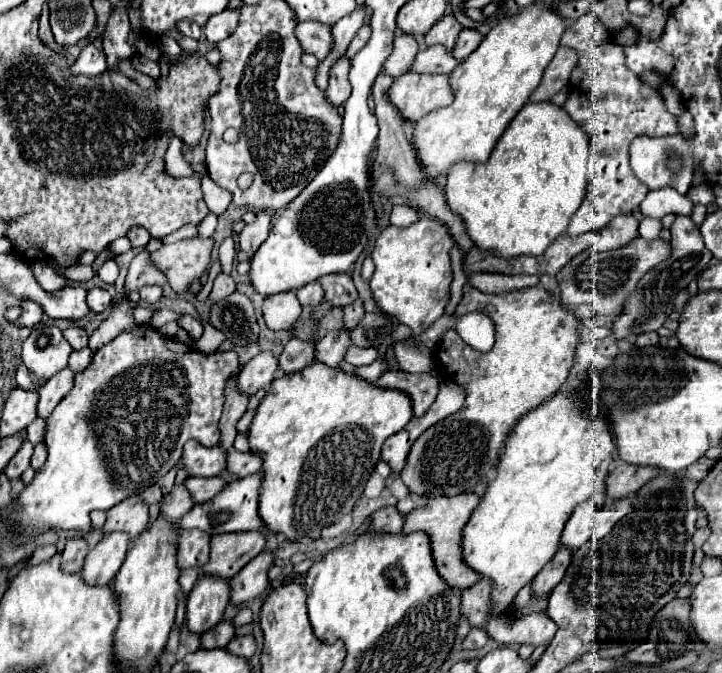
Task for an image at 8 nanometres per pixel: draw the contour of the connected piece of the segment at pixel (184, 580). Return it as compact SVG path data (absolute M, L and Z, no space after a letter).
M194 568L182 570L182 574L180 574L180 586L182 586L182 590L184 590L184 592L190 592L198 578L200 578L200 572L198 572L198 570L194 570Z

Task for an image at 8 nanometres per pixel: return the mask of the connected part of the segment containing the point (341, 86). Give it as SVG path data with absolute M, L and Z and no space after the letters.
M346 58L336 60L334 62L334 68L330 68L330 86L326 90L326 98L334 106L344 104L348 100L348 96L350 96L348 70L350 70L350 60L346 60Z

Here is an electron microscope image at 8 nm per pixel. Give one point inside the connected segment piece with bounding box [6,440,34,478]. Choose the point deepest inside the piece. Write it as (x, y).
(16, 466)

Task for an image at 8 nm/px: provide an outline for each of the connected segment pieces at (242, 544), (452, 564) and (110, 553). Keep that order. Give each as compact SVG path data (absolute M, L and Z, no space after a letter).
M258 530L212 536L210 562L202 568L202 572L232 578L264 550L266 550L266 534Z
M464 492L458 496L432 496L424 506L414 508L404 522L404 532L424 530L430 534L436 568L440 576L454 588L470 588L470 584L478 584L478 580L482 580L482 576L478 576L472 568L466 568L466 564L462 564L462 528L468 524L478 502L480 496L474 492Z
M110 532L86 556L82 578L86 584L110 584L124 562L130 536L124 532Z

